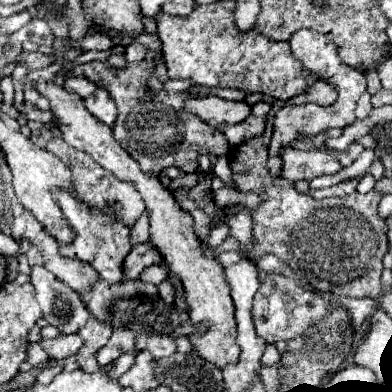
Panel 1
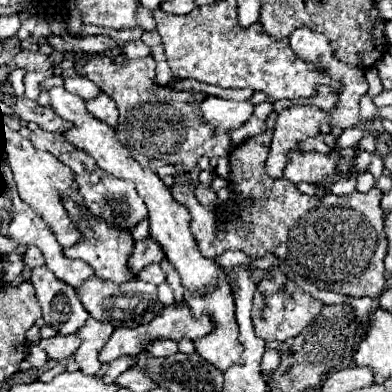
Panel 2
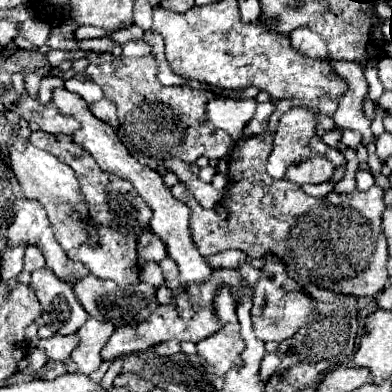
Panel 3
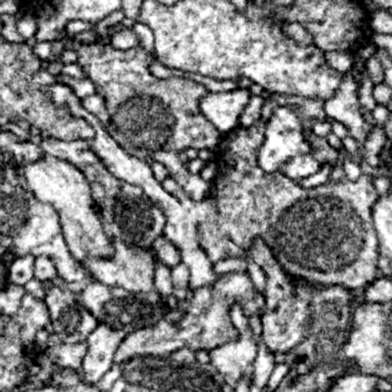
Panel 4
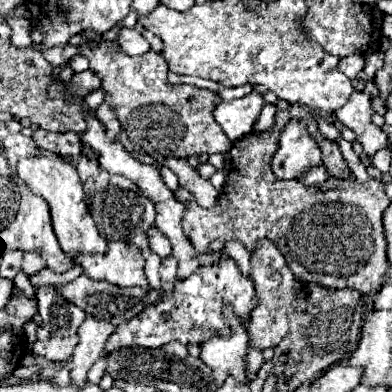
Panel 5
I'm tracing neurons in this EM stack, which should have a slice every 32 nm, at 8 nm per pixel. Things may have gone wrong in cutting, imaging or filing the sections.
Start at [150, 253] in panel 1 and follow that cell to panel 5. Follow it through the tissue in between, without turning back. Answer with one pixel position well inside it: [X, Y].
[158, 244]

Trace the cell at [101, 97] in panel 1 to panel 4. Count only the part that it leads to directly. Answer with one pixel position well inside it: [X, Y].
[94, 104]

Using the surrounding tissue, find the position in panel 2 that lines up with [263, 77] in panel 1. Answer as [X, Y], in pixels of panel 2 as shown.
[263, 77]

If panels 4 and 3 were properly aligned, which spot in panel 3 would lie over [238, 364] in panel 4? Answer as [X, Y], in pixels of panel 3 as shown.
[227, 357]

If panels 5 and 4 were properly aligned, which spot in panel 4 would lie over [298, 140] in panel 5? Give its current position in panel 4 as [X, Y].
[287, 133]

